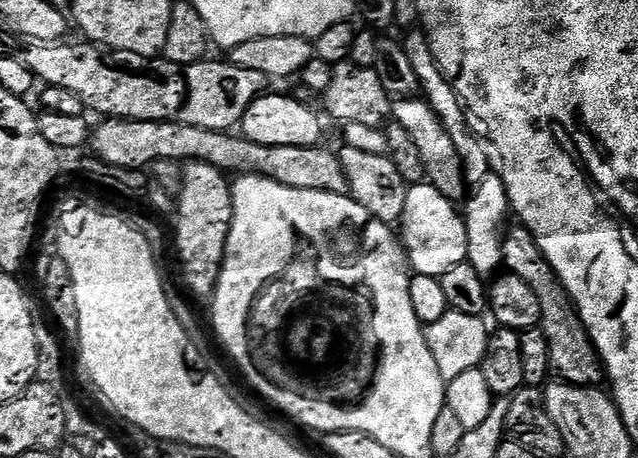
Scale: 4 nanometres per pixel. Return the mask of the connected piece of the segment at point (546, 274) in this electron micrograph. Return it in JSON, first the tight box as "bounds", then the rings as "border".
{"bounds":[503,227,605,386],"border":[[[516,227],[506,230],[503,238],[503,263],[508,274],[523,279],[537,295],[541,305],[539,325],[545,331],[545,339],[549,339],[552,374],[560,382],[569,385],[602,386],[605,381],[605,370],[603,362],[599,360],[599,353],[587,334],[587,328],[575,309],[569,291],[561,283],[557,271],[553,271],[549,259],[545,259],[541,247],[537,247],[535,236],[528,229]]]}

